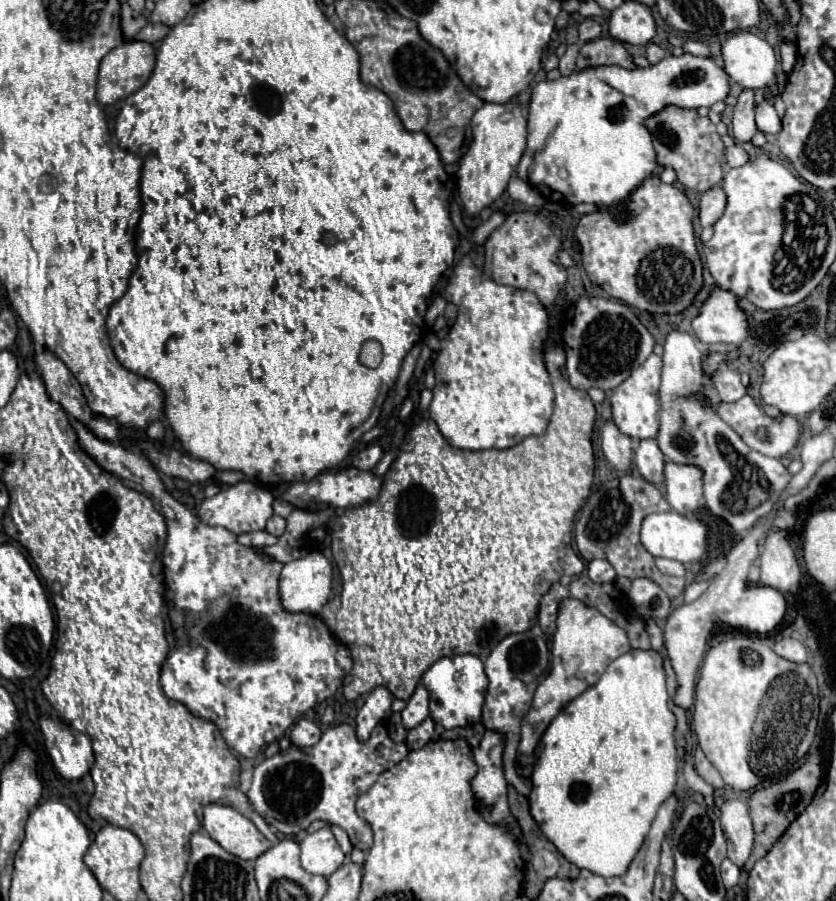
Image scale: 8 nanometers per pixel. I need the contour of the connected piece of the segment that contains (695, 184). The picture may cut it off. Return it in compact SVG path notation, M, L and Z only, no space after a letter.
M665 106L657 114L649 116L643 124L653 138L657 162L665 168L673 168L677 172L677 180L685 188L707 192L709 188L713 188L715 184L723 180L721 164L725 158L725 146L723 146L721 136L715 130L715 124L711 124L709 118L699 116L697 110Z

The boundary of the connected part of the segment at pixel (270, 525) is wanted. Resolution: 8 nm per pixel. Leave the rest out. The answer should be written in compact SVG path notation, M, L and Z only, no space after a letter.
M271 516L269 518L269 522L267 522L267 528L265 528L267 532L271 532L271 534L275 534L275 536L281 536L283 534L283 530L285 530L285 518L281 518L281 516Z

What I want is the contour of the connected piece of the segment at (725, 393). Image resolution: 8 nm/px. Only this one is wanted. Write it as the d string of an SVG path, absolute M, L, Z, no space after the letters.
M721 368L711 378L711 384L717 390L717 396L721 402L737 402L747 394L747 388L741 384L739 372L733 368Z

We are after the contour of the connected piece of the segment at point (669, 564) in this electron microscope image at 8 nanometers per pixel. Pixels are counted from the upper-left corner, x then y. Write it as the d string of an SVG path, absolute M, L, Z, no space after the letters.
M655 558L655 564L657 568L663 572L663 574L669 574L669 576L685 576L685 566L677 560L667 560L667 558Z

